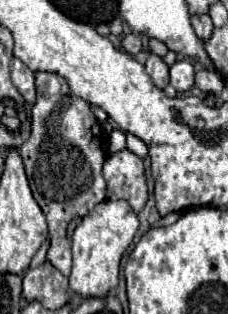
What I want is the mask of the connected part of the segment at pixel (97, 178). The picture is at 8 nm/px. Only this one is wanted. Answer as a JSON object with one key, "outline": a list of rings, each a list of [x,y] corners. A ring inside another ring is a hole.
{"outline":[[[36,72],[36,104],[32,106],[32,132],[20,146],[20,156],[28,174],[30,190],[48,220],[48,254],[46,262],[70,276],[70,236],[68,224],[74,218],[84,218],[98,202],[106,198],[106,180],[102,166],[106,160],[100,148],[100,124],[90,110],[90,104],[74,96],[68,82],[60,74]]]}

